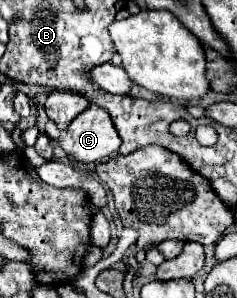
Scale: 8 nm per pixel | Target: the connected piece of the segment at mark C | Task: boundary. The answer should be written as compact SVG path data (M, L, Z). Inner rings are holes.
M92 104L88 110L84 110L84 114L78 114L76 120L72 120L72 124L68 128L60 130L54 122L48 122L44 132L58 146L62 146L68 152L68 156L72 156L78 162L100 162L100 160L116 154L120 144L122 144L116 128L114 128L114 122L112 122L112 118L108 114L108 110L104 110L104 108L96 106L96 104Z

